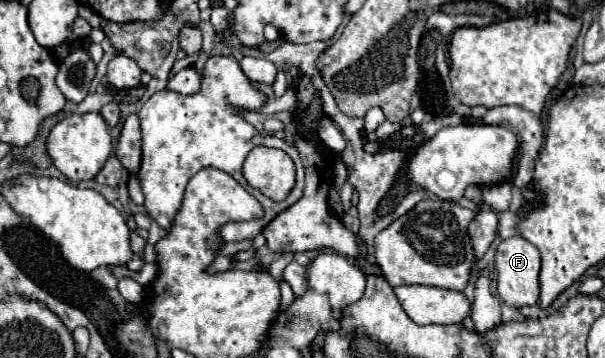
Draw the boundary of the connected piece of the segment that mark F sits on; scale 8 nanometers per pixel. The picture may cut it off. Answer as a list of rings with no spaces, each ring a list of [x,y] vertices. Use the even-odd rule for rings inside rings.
[[[514,236],[508,240],[502,240],[496,250],[496,272],[498,272],[498,294],[500,298],[516,308],[522,306],[534,306],[540,300],[540,266],[542,256],[534,244],[530,244],[522,236]]]

